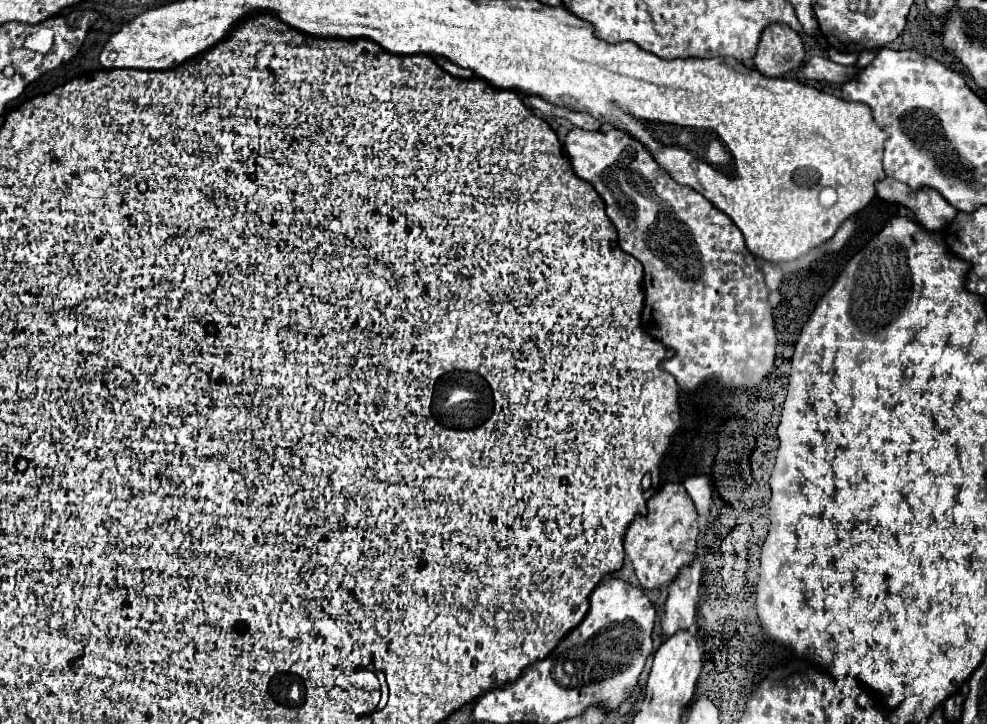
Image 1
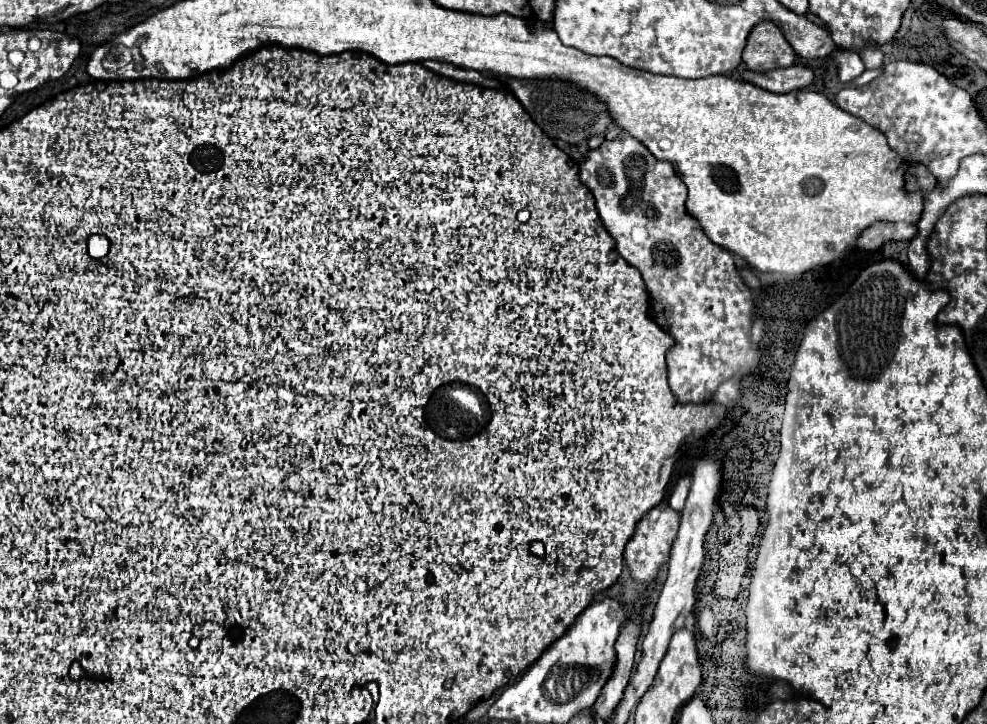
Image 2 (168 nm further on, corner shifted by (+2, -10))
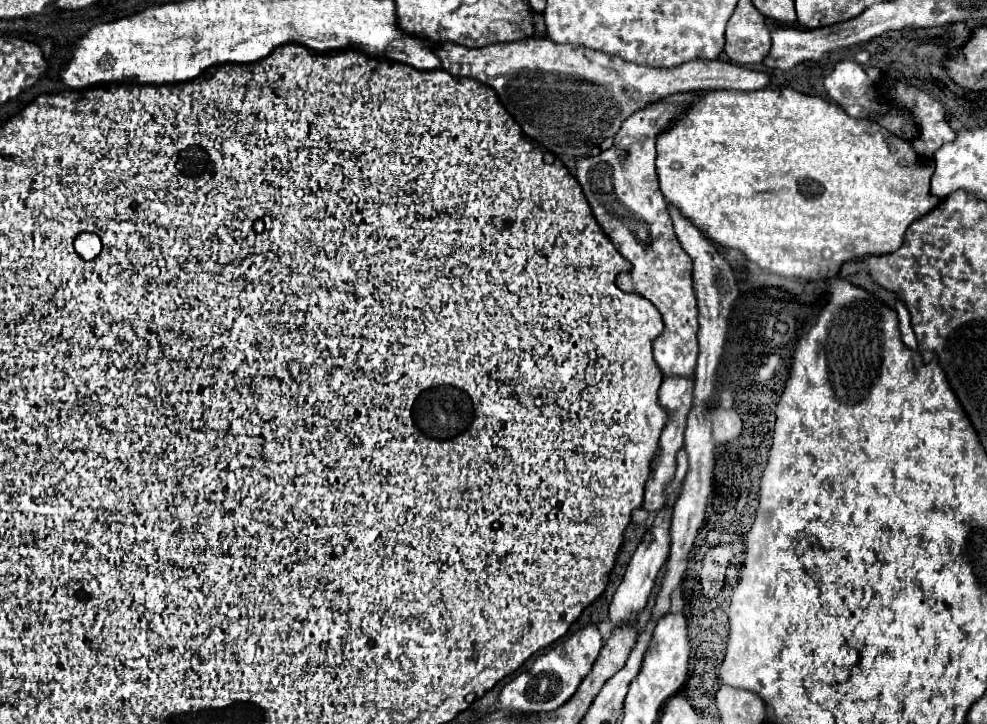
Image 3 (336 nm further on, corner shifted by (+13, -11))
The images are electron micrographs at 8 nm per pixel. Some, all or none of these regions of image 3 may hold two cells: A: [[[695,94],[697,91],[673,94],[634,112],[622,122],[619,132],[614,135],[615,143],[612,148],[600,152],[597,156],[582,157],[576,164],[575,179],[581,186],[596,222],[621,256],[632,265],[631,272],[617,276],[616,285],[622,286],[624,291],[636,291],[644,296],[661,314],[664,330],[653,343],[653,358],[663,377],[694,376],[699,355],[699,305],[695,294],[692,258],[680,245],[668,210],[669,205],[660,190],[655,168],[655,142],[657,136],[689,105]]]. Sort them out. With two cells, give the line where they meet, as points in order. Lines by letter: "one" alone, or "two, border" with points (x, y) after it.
A: one

